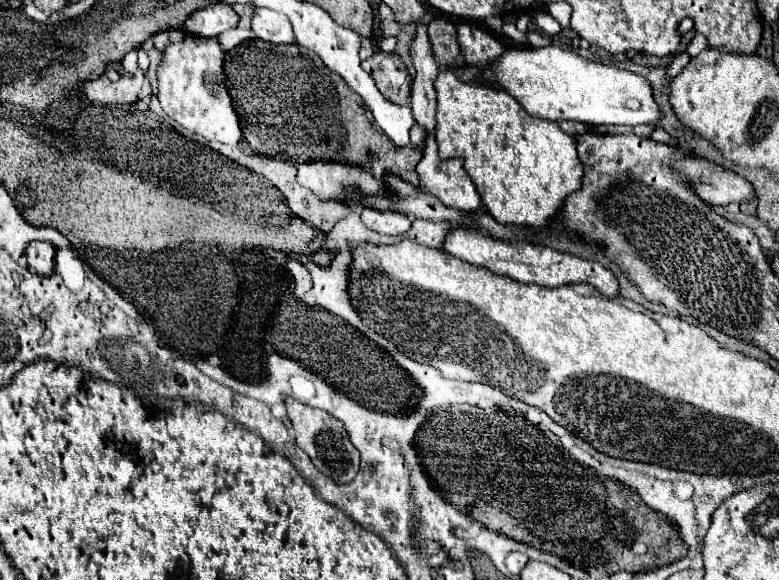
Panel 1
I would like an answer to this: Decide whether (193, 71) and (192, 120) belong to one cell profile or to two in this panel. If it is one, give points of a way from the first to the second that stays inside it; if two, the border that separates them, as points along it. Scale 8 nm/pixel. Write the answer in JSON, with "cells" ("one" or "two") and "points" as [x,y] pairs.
{"cells":"one","points":[[195,120]]}

